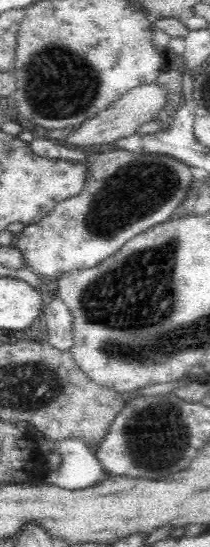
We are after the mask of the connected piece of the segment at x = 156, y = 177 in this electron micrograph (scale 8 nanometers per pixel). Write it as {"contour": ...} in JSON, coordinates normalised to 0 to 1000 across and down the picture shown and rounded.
{"contour":[[[614,271],[510,272],[495,278],[433,272],[381,296],[400,307],[395,344],[381,344],[381,351],[271,371],[176,410],[143,410],[76,428],[76,452],[105,461],[124,483],[243,517],[300,497],[348,490],[443,490],[548,457],[567,457],[643,428],[805,400],[814,389],[867,377],[910,347],[919,322],[905,302],[810,282],[681,274],[633,278]]]}

